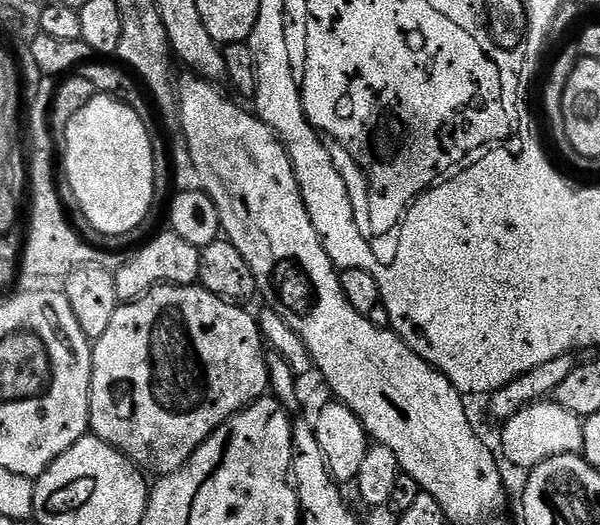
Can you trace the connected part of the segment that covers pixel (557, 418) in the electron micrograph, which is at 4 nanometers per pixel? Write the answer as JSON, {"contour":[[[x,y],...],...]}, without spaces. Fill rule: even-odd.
{"contour":[[[553,401],[529,403],[520,413],[505,420],[502,431],[502,451],[510,463],[529,469],[548,461],[548,457],[573,455],[582,449],[583,420]]]}

